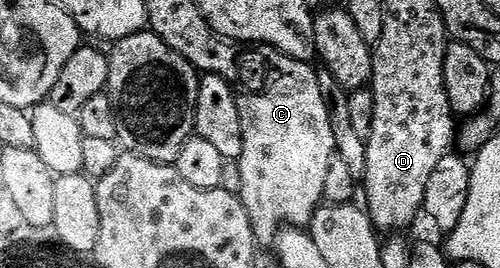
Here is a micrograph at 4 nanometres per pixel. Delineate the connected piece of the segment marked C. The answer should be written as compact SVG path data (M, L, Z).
M268 49L260 57L264 64L264 86L261 87L260 93L252 93L249 97L241 96L240 102L240 122L242 123L242 155L238 162L240 168L240 189L238 196L240 201L246 207L250 215L252 230L256 236L257 242L261 246L268 247L276 240L277 233L285 227L308 227L312 224L312 217L320 208L324 201L324 184L326 183L326 171L330 169L330 163L336 157L336 140L334 131L330 123L330 111L326 111L326 99L322 99L322 87L318 87L318 72L313 66L306 61L299 61L293 57L288 57L285 53L280 53L276 49Z

